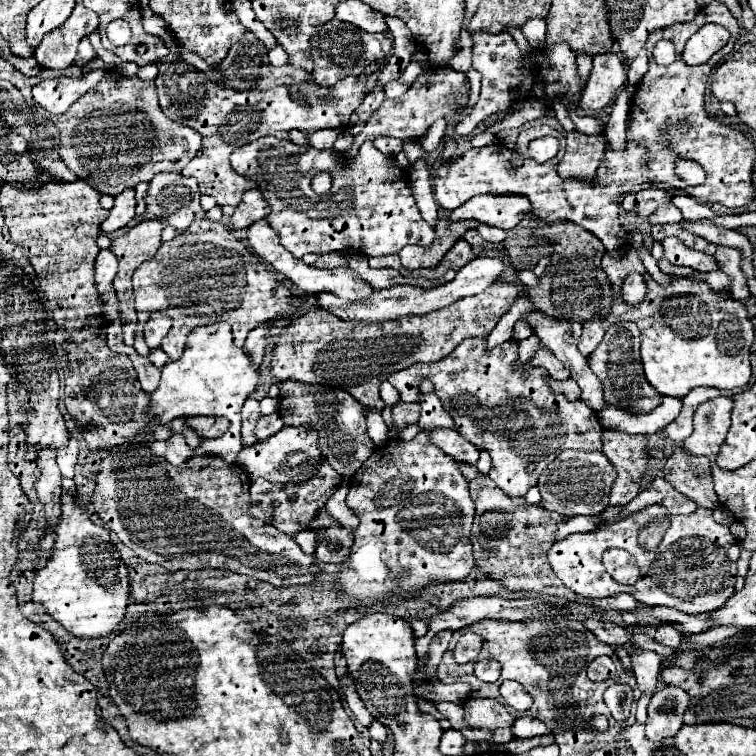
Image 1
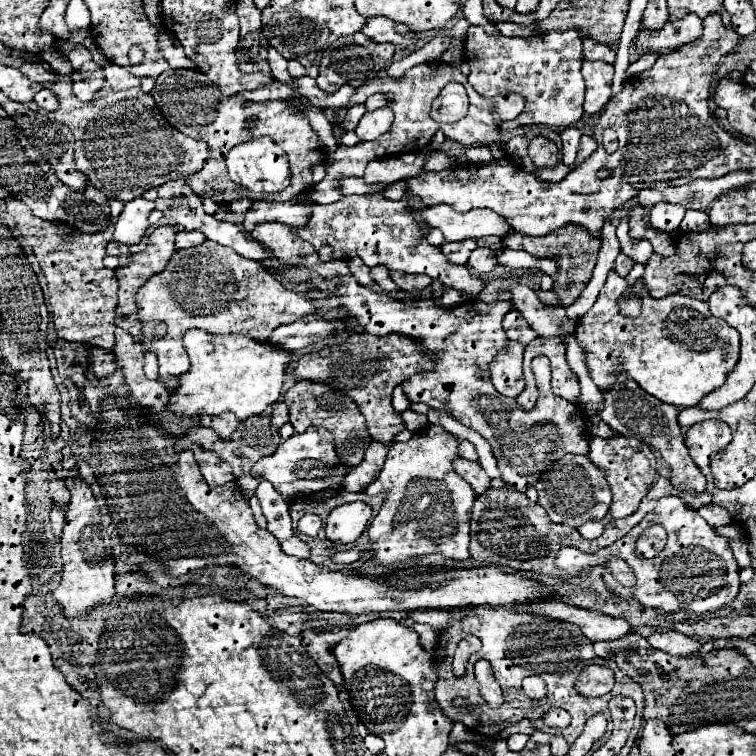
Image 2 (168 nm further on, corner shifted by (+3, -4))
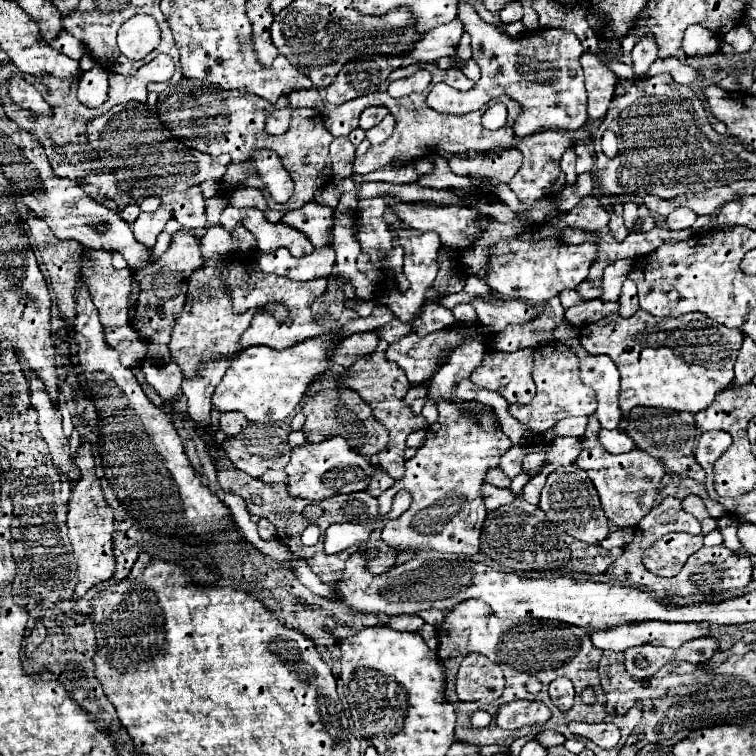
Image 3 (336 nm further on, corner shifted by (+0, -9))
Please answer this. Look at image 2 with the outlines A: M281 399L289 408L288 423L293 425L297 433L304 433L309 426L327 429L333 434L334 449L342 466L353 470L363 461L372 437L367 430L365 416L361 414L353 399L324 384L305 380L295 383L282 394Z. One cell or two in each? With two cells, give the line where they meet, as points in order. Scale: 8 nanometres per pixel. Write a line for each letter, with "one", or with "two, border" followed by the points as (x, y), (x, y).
A: one

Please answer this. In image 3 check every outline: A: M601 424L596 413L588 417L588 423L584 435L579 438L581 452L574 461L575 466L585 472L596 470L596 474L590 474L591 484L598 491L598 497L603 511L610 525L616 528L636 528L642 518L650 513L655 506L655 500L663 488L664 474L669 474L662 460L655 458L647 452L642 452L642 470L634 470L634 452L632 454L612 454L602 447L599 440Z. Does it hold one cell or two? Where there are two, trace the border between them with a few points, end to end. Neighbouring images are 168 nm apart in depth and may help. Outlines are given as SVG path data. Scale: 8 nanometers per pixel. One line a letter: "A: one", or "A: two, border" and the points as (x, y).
A: one

